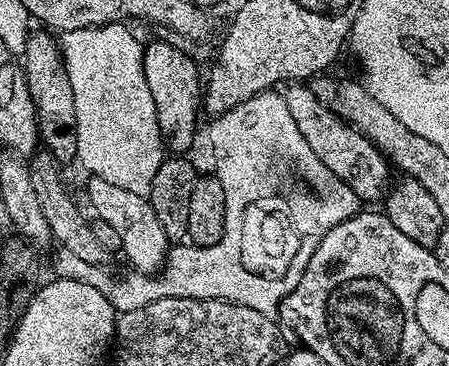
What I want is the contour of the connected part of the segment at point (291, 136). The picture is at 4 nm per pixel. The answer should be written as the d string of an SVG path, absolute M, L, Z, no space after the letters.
M270 89L260 91L259 94L251 97L235 105L230 111L224 111L222 115L216 116L212 120L213 123L213 167L212 170L217 176L219 185L223 185L223 197L227 201L227 217L225 218L225 232L223 237L215 245L210 247L194 247L192 245L177 245L170 250L165 256L165 266L160 271L149 274L143 271L126 270L125 279L116 279L108 270L108 266L93 265L90 262L83 261L77 255L69 253L65 250L58 250L58 255L53 259L53 275L59 279L70 279L71 281L83 281L87 285L91 285L95 289L99 289L99 293L103 293L103 297L107 297L107 301L113 306L114 312L130 311L131 309L143 309L143 305L147 305L151 301L159 301L167 297L175 297L176 299L222 299L228 303L235 305L247 305L247 309L259 309L259 313L264 315L273 315L280 308L281 303L287 297L287 293L291 293L291 289L295 289L295 285L299 285L299 281L303 277L303 273L307 269L307 261L311 261L311 253L315 253L315 249L319 245L319 241L323 241L323 237L335 225L339 225L343 221L347 221L352 215L362 210L362 200L358 199L357 194L349 188L339 177L335 177L335 173L331 173L327 169L327 165L323 165L323 161L319 161L319 157L315 157L311 145L307 145L307 141L303 139L303 133L299 133L299 125L295 125L294 118L291 117L290 110L287 109L287 101L284 94L278 93L276 90Z

